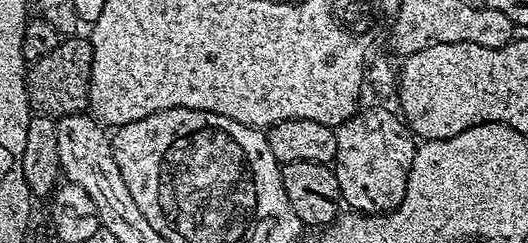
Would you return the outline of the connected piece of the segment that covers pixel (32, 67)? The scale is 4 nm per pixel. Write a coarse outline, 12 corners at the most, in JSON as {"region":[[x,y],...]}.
{"region":[[73,34],[25,73],[30,109],[85,112],[93,41]]}

